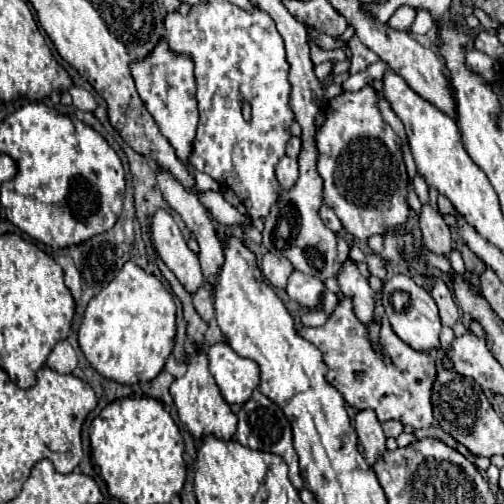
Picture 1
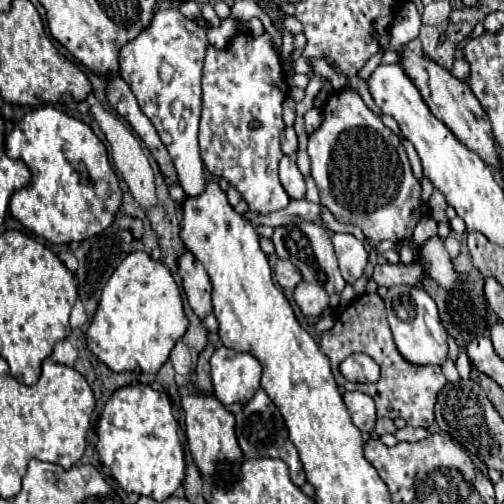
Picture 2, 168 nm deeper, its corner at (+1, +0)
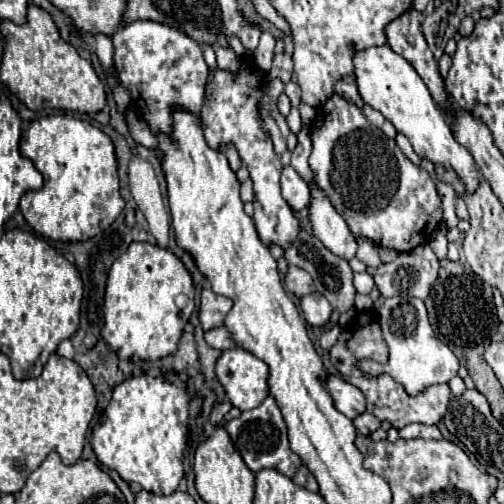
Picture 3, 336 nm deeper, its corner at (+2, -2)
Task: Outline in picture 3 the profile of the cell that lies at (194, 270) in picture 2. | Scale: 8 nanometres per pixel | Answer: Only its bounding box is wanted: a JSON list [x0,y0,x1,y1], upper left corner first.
[200,290,232,330]

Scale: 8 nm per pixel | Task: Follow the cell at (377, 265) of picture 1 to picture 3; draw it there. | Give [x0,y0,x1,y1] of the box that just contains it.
[374,244,438,298]

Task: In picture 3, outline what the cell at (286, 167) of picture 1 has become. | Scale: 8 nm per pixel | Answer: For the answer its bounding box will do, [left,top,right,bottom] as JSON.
[280,166,310,212]

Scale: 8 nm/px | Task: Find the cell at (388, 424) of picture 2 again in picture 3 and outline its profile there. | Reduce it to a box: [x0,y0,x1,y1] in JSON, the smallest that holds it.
[352,412,380,436]

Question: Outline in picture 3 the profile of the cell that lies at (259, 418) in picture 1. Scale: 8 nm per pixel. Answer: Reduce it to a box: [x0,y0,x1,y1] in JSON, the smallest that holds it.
[226,396,302,478]

